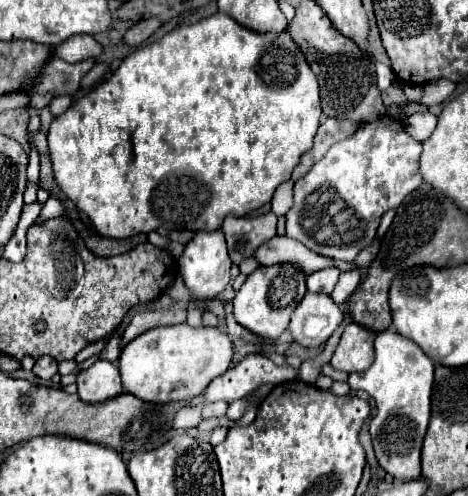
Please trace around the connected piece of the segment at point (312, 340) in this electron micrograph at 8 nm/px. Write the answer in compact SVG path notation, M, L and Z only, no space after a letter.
M307 292L293 312L289 330L297 344L305 348L315 348L329 340L341 320L343 312L329 294Z

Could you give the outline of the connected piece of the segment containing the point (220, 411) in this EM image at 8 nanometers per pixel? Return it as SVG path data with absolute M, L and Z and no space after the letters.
M217 400L217 402L205 404L201 414L205 414L205 418L211 418L211 416L223 416L223 414L227 412L227 406L229 406L227 402L223 402L223 400Z

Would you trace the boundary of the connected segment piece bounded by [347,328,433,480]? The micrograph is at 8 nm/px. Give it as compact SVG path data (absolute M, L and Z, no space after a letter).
M383 330L375 338L375 362L363 372L349 374L353 390L365 390L377 404L377 416L371 422L371 438L381 468L399 480L417 480L421 476L421 446L429 424L433 362L409 338L393 330Z

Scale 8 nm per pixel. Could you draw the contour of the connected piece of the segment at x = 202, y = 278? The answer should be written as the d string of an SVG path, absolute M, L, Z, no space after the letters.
M213 230L213 232L197 232L185 246L183 256L179 258L179 266L181 266L181 276L187 284L187 288L191 290L193 298L197 300L205 300L205 298L215 298L217 294L221 294L225 290L225 286L229 284L229 276L231 276L231 258L227 254L227 244L225 244L225 236L221 230Z

